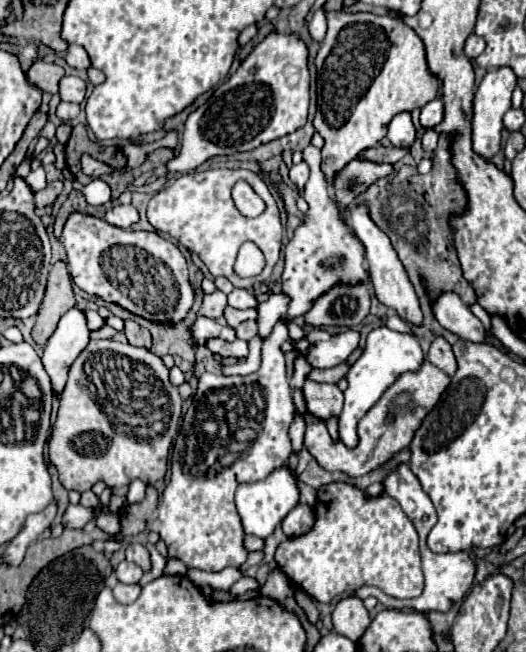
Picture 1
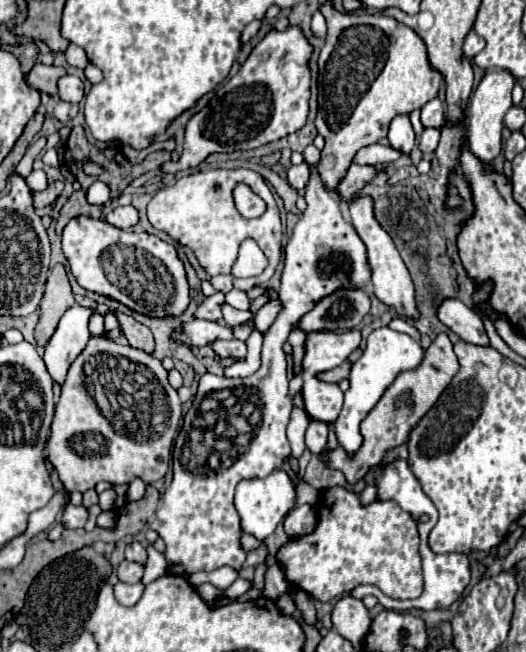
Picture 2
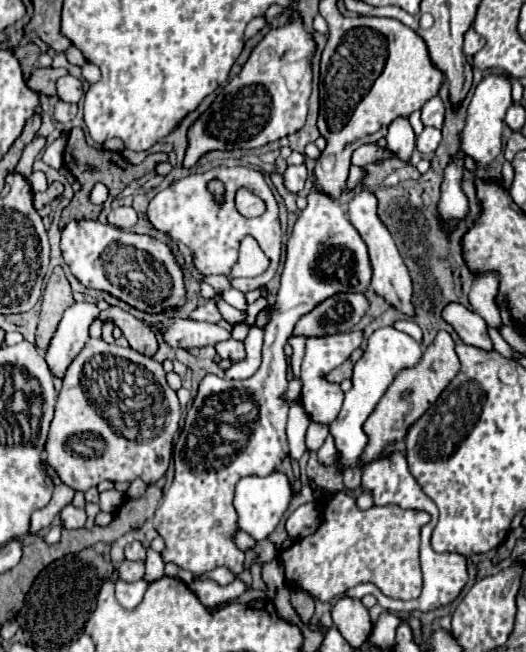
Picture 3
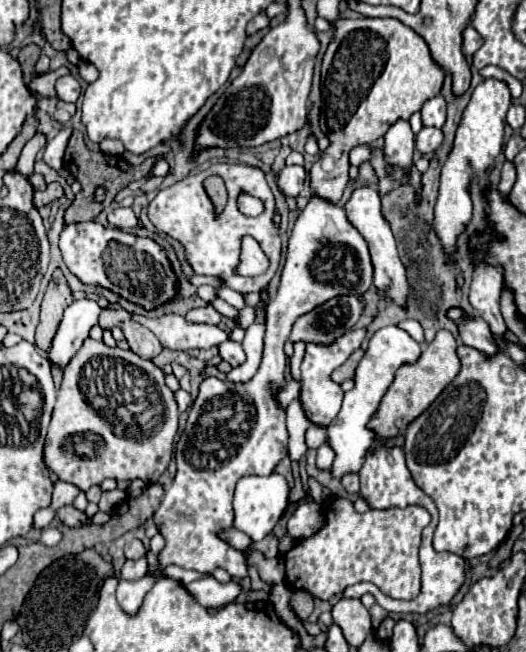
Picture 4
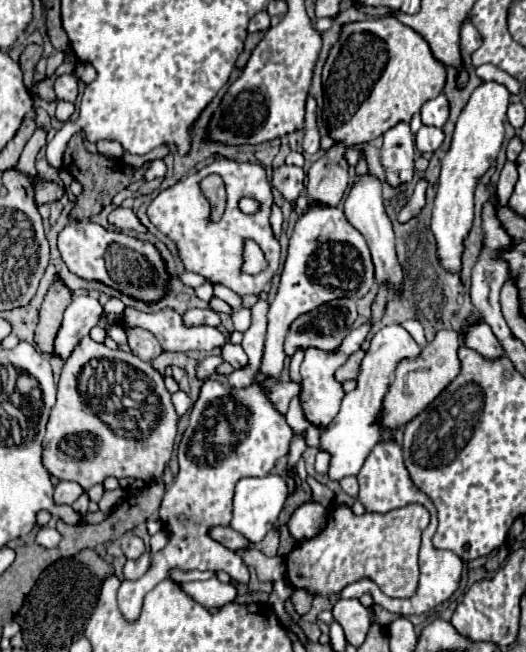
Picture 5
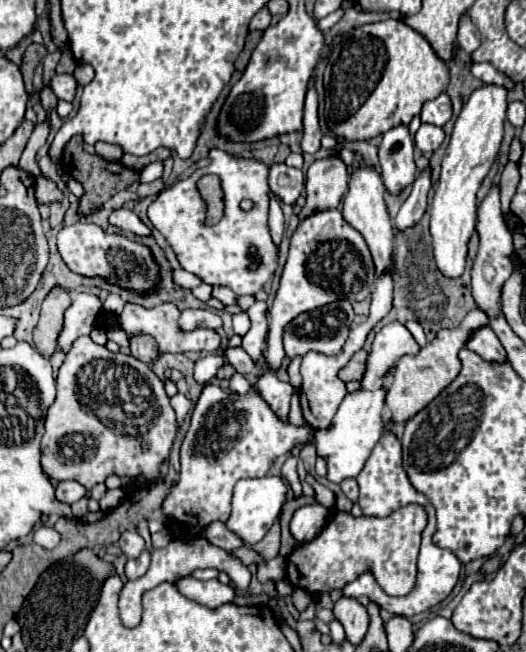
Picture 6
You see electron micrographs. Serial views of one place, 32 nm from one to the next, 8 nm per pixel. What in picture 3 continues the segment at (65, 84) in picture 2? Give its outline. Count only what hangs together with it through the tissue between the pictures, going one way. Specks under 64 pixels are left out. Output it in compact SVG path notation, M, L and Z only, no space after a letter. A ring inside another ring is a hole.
M70 74L62 76L58 82L56 82L56 88L58 88L58 96L60 100L64 102L78 102L82 96L84 96L84 90L82 90L82 82Z

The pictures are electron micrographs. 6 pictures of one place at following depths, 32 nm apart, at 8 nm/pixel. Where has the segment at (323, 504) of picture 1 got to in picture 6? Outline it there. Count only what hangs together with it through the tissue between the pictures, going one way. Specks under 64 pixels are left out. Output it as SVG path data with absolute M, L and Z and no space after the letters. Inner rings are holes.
M408 504L404 508L398 508L396 512L388 514L386 518L378 516L360 516L354 518L350 512L336 510L330 516L328 526L322 530L320 536L316 536L310 542L298 544L296 550L288 556L288 580L292 586L304 588L310 594L330 594L332 590L342 590L346 584L362 576L364 572L370 572L380 588L390 596L408 596L412 588L416 586L416 560L418 560L418 546L420 546L420 534L428 524L428 516L420 504Z

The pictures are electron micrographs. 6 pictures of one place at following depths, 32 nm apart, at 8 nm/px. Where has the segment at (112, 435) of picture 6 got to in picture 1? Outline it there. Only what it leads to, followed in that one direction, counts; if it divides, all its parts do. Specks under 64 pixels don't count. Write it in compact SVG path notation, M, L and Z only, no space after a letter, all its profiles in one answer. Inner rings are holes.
M90 340L90 344L80 352L80 356L76 358L76 362L70 368L70 376L66 382L66 388L62 392L60 398L60 406L58 406L58 416L54 422L54 430L52 430L52 438L50 438L50 462L58 468L60 472L60 482L66 490L78 490L78 492L86 492L90 490L96 482L104 482L108 488L122 488L128 486L132 480L140 478L144 484L156 484L158 480L164 478L166 468L168 468L168 454L172 448L172 442L178 434L178 424L180 424L180 412L182 408L182 398L178 394L178 388L170 382L168 378L168 368L164 366L162 358L156 356L152 350L146 348L138 348L138 346L130 346L130 344L122 344L116 340Z

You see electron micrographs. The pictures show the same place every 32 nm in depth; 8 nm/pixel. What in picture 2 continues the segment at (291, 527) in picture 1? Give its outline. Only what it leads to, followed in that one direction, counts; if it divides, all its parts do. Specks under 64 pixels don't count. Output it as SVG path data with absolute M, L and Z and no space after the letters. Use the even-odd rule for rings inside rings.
M310 504L294 508L286 520L284 520L284 530L290 538L300 538L310 534L316 528L316 510Z

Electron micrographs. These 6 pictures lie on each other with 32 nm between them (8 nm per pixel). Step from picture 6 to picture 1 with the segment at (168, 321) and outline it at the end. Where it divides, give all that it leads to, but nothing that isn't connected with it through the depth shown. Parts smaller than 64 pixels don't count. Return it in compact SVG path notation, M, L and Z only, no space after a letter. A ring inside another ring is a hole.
M200 316L194 324L192 324L192 336L196 340L196 344L204 344L208 338L222 338L226 342L236 340L236 332L230 326L222 326L216 320L208 320L206 316Z

